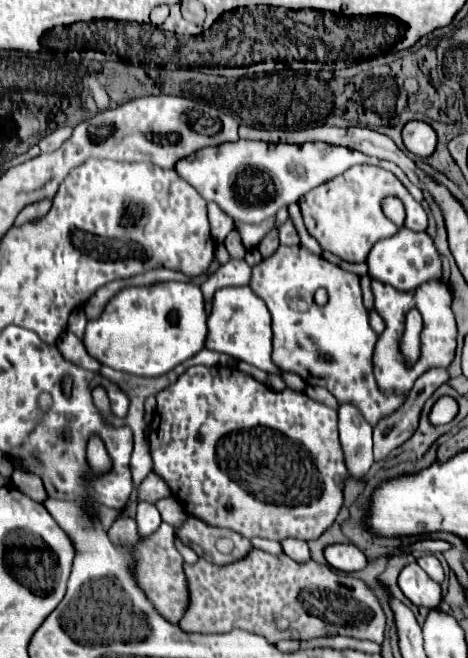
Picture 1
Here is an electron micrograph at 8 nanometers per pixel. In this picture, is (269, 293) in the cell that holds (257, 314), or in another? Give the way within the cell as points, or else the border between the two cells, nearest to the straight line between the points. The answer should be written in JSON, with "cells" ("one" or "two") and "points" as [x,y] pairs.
{"cells":"two","points":[[249,285],[250,289],[266,303],[269,314],[272,315],[273,362],[281,370],[298,374],[303,380]]}

